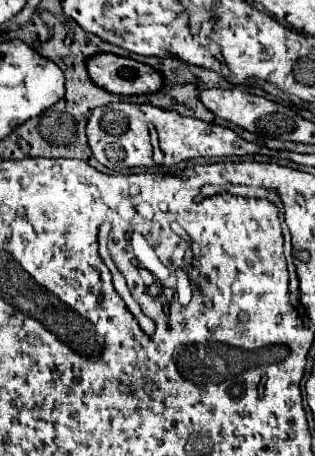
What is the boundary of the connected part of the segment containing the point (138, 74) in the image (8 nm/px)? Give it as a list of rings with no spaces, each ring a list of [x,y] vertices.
[[[116,54],[88,56],[90,80],[112,94],[152,94],[162,88],[164,78],[148,64]]]

